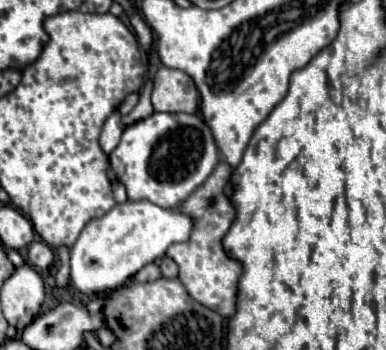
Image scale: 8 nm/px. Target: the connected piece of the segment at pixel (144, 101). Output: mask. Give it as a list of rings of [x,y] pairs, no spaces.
[[[149,80],[145,82],[143,89],[140,93],[139,101],[134,107],[132,112],[127,116],[122,117],[122,122],[125,126],[136,122],[137,120],[150,116],[154,110],[151,103],[151,93],[153,90],[153,82]]]

